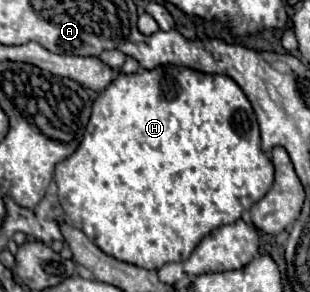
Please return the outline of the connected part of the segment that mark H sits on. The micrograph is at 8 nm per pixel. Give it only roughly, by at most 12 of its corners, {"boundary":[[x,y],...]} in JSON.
{"boundary":[[119,74],[55,166],[109,256],[183,262],[271,188],[233,78]]}

